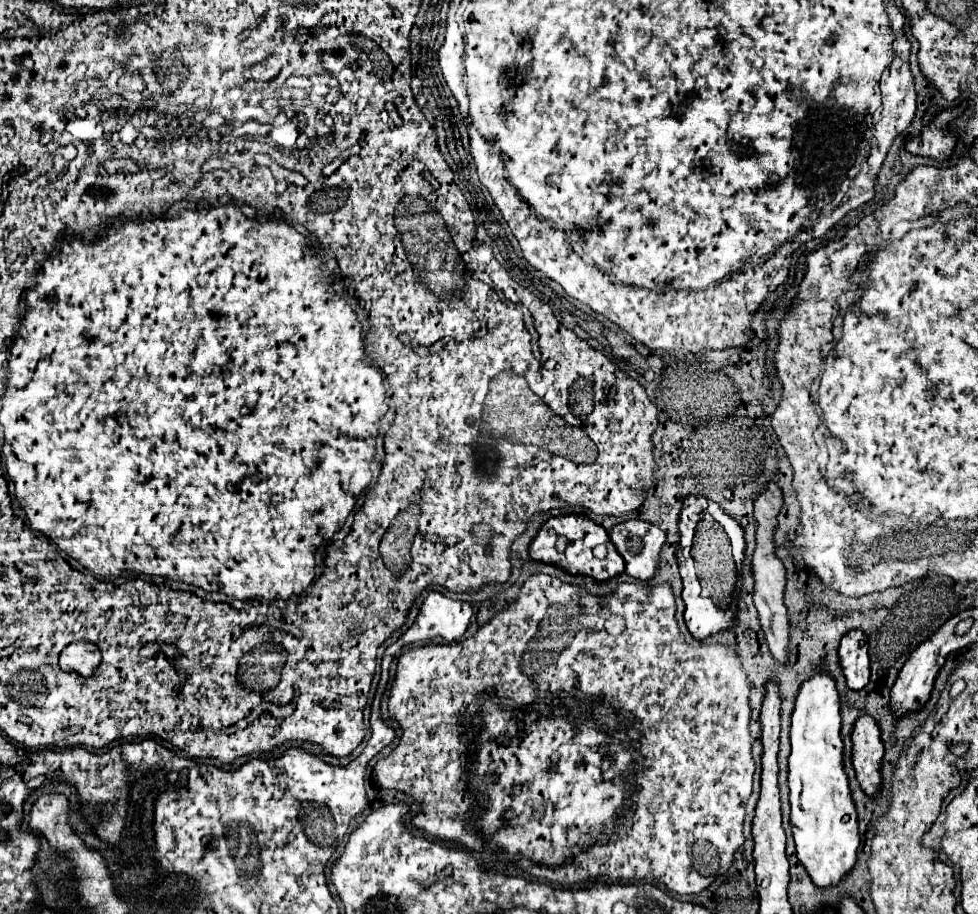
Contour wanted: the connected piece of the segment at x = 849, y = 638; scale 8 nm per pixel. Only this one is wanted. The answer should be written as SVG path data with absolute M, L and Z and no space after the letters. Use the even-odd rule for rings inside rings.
M853 629L843 635L839 647L841 669L851 689L863 689L869 683L869 639L863 631Z

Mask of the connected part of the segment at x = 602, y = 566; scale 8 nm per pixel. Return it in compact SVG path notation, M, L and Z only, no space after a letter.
M569 513L569 515L557 515L557 517L549 517L537 531L537 535L533 537L531 545L529 545L529 555L537 561L545 561L545 563L551 563L551 565L559 565L563 569L567 569L569 573L581 573L581 575L589 575L593 577L595 581L605 581L605 579L611 579L619 573L625 571L625 563L621 559L621 555L617 553L615 545L611 543L611 551L609 551L609 557L605 559L597 559L593 555L593 547L595 545L609 545L609 535L607 531L593 523L587 515L575 515L575 513Z

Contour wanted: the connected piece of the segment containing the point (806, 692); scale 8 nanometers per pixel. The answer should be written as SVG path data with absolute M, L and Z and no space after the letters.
M819 665L797 691L789 733L791 829L797 845L797 857L817 887L839 883L843 875L853 869L859 847L857 811L843 771L843 743L839 731L841 715L835 679L823 665Z

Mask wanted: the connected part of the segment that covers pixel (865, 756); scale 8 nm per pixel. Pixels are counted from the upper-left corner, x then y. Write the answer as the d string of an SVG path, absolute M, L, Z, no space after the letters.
M861 715L853 727L853 767L857 773L857 781L861 783L867 795L875 795L881 787L881 757L883 757L883 741L877 721L871 715Z

